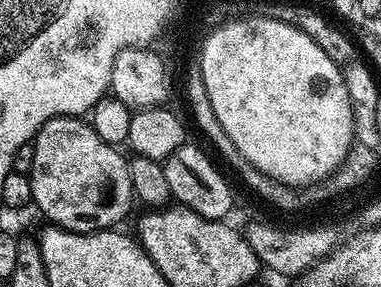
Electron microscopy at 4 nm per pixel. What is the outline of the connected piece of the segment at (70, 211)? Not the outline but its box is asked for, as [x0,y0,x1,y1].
[32,117,134,233]

